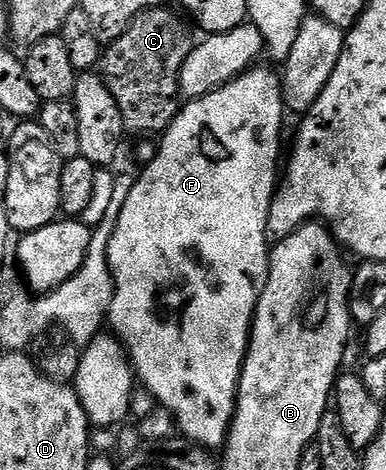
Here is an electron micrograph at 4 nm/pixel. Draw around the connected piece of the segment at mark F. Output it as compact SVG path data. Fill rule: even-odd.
M255 66L248 72L242 73L232 82L228 82L222 88L218 88L214 92L204 94L198 100L192 100L183 103L179 107L178 112L174 115L174 120L168 125L165 132L161 133L160 139L157 141L156 151L151 158L149 164L141 169L142 173L137 173L132 190L128 194L128 202L124 202L124 206L120 210L120 218L116 222L116 230L112 230L110 241L108 242L108 266L110 267L110 279L112 281L112 295L110 297L110 311L108 313L108 328L113 335L126 348L126 355L130 358L130 365L134 368L134 375L137 383L141 387L146 388L154 395L155 401L161 407L167 408L174 416L174 423L177 431L181 433L185 439L191 444L198 445L199 448L207 450L221 449L226 442L226 435L230 433L230 421L234 418L234 408L238 405L238 379L242 373L242 364L246 361L246 350L250 346L250 325L254 322L254 311L258 309L260 302L260 294L264 290L264 286L268 282L268 270L270 269L270 248L268 247L268 237L266 235L266 223L268 222L268 214L270 213L270 204L274 201L276 195L276 185L280 180L280 160L278 164L278 150L280 148L280 140L282 138L282 114L284 115L284 107L282 105L282 82L279 73L276 71L269 72L266 68Z

